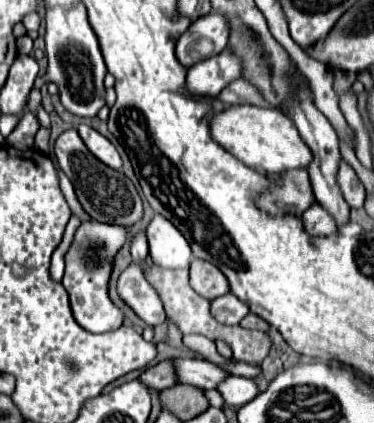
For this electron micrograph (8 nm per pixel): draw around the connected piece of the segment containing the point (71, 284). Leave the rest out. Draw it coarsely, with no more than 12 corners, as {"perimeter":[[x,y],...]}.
{"perimeter":[[87,220],[65,254],[63,286],[75,320],[111,332],[109,298],[127,228]]}

